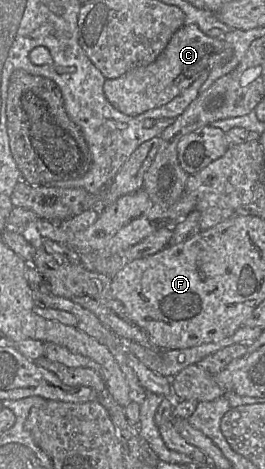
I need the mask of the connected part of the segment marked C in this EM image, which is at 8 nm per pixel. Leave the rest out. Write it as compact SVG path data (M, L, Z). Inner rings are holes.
M196 24L183 25L154 62L132 69L118 78L106 79L104 94L116 109L129 116L137 116L170 102L199 76L228 63L233 54L230 44L205 35Z

